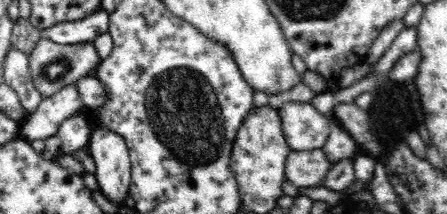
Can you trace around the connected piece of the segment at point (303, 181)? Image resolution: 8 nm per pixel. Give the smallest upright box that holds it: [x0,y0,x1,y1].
[284,148,332,188]

